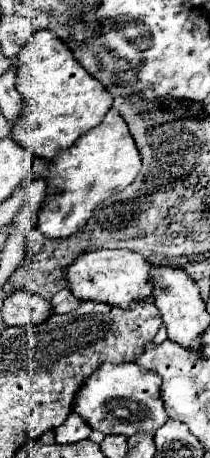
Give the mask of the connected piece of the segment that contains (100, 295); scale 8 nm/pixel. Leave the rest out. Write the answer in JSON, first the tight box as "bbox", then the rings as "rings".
{"bbox":[61,249,151,307],"rings":[[[101,249],[101,251],[89,251],[85,255],[79,255],[73,263],[61,269],[63,281],[73,291],[73,295],[81,301],[103,301],[117,307],[129,307],[133,301],[149,299],[151,297],[151,285],[149,285],[149,267],[139,253],[129,249]]]}

